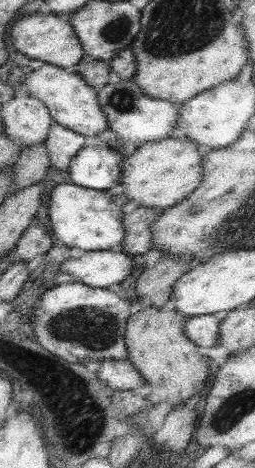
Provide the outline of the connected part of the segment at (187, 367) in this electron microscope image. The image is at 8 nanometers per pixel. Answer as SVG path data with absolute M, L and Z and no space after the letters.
M168 299L160 308L144 307L138 312L131 314L124 328L124 345L126 345L126 359L132 363L134 369L142 376L144 384L149 386L149 393L146 396L149 406L166 401L171 408L184 403L196 391L204 387L208 378L208 361L202 360L198 356L197 346L192 341L186 339L184 334L184 322L188 316L182 316L174 310L174 299Z

